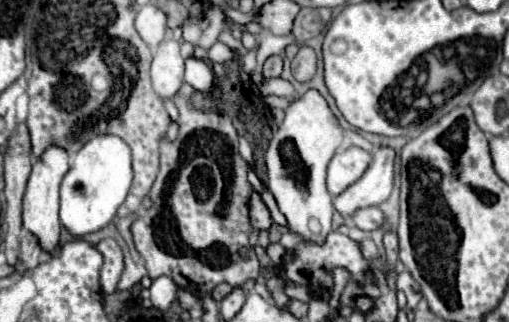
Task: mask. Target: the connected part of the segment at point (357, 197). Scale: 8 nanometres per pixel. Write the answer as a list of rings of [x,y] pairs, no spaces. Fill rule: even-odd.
[[[377,146],[367,172],[355,184],[343,190],[333,200],[333,206],[343,216],[351,216],[359,208],[379,206],[381,202],[385,202],[393,188],[393,164],[395,150],[391,146]]]

